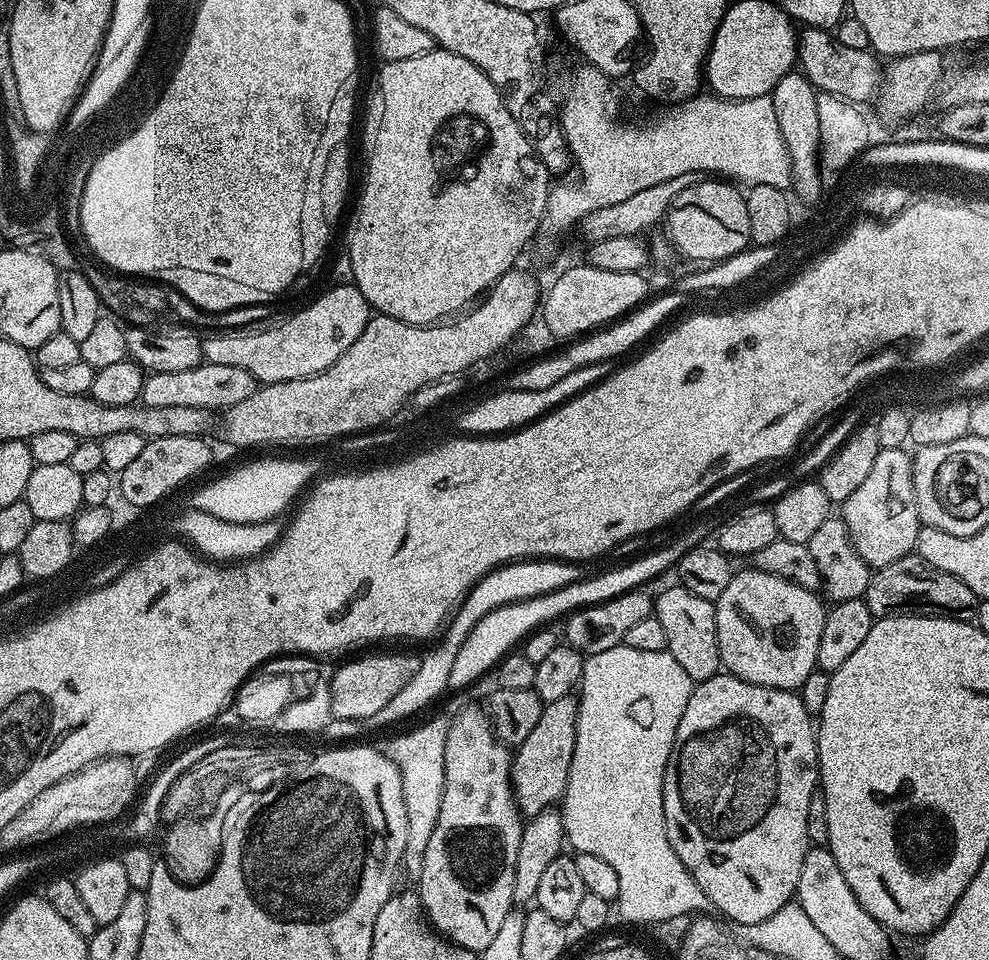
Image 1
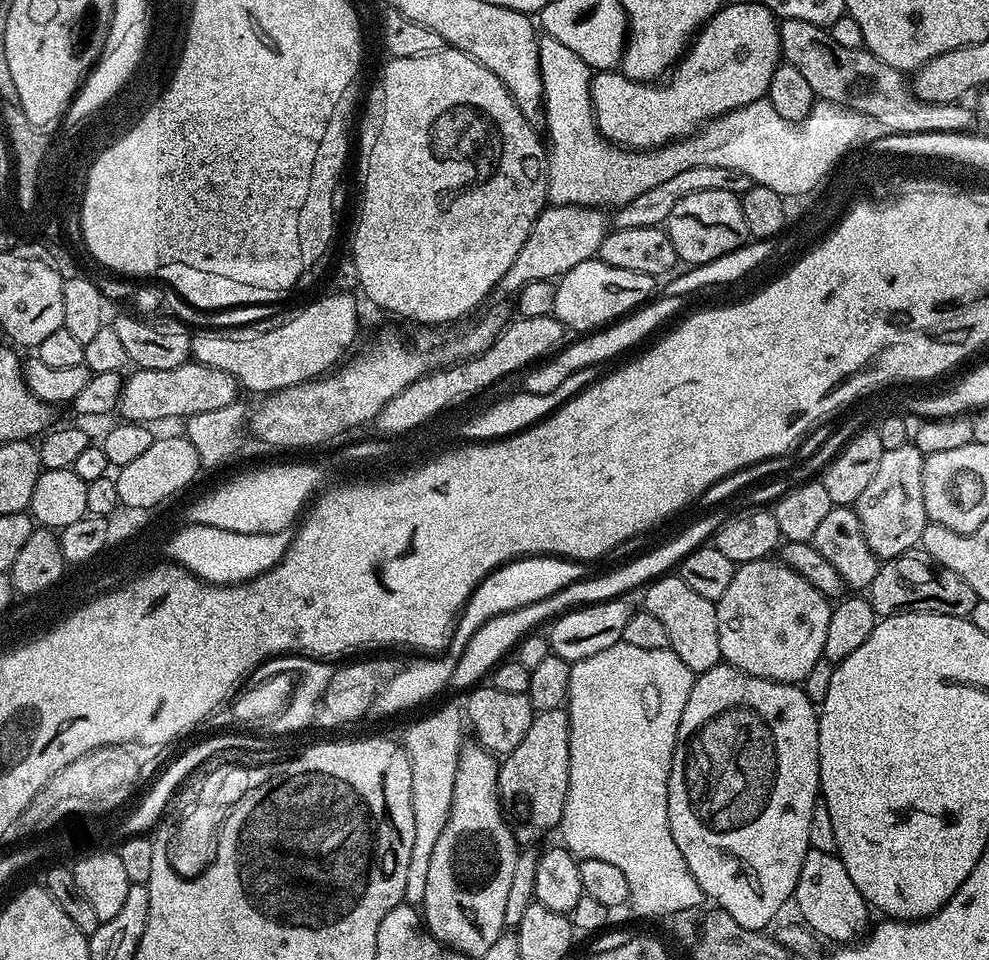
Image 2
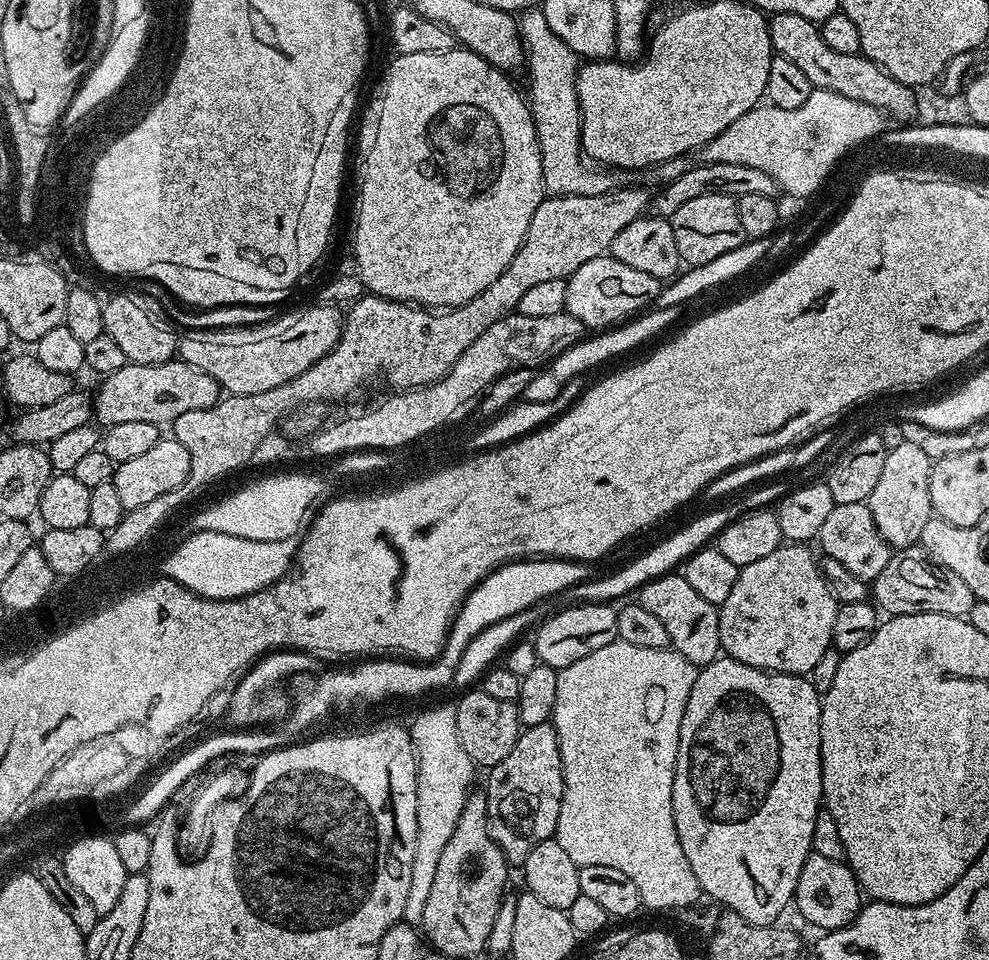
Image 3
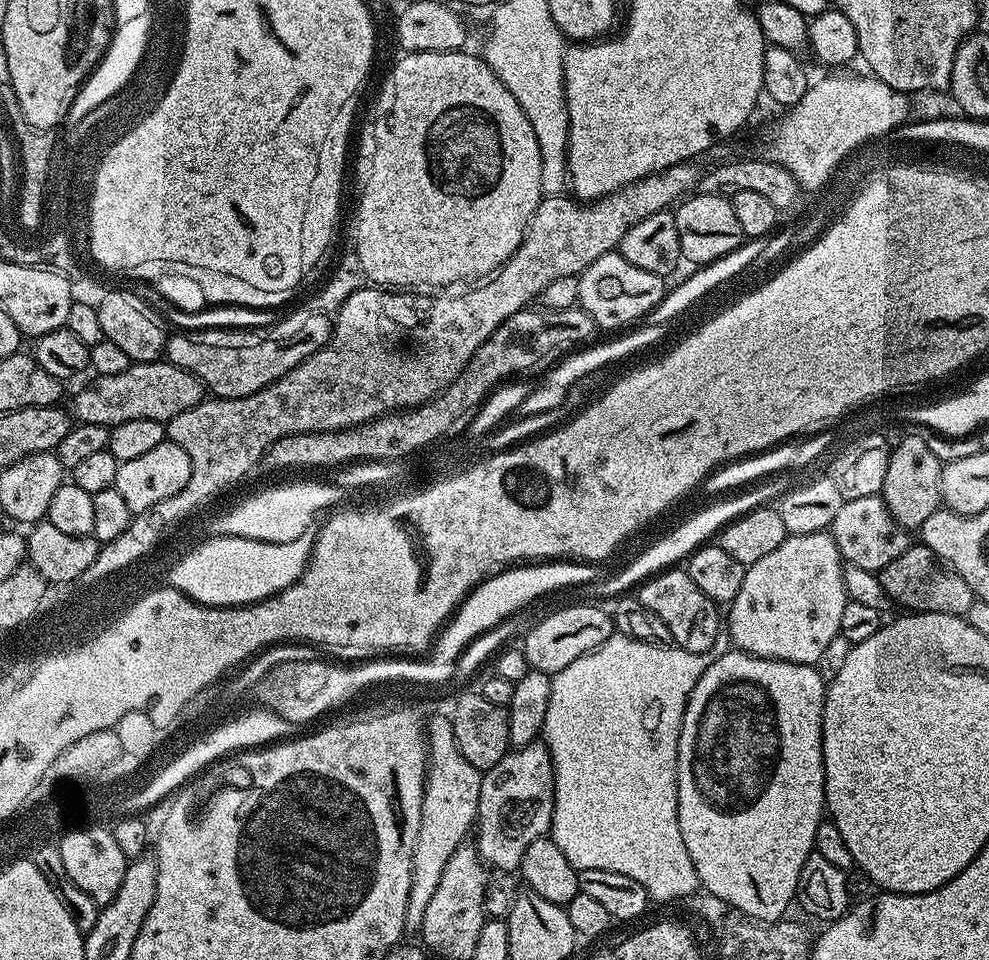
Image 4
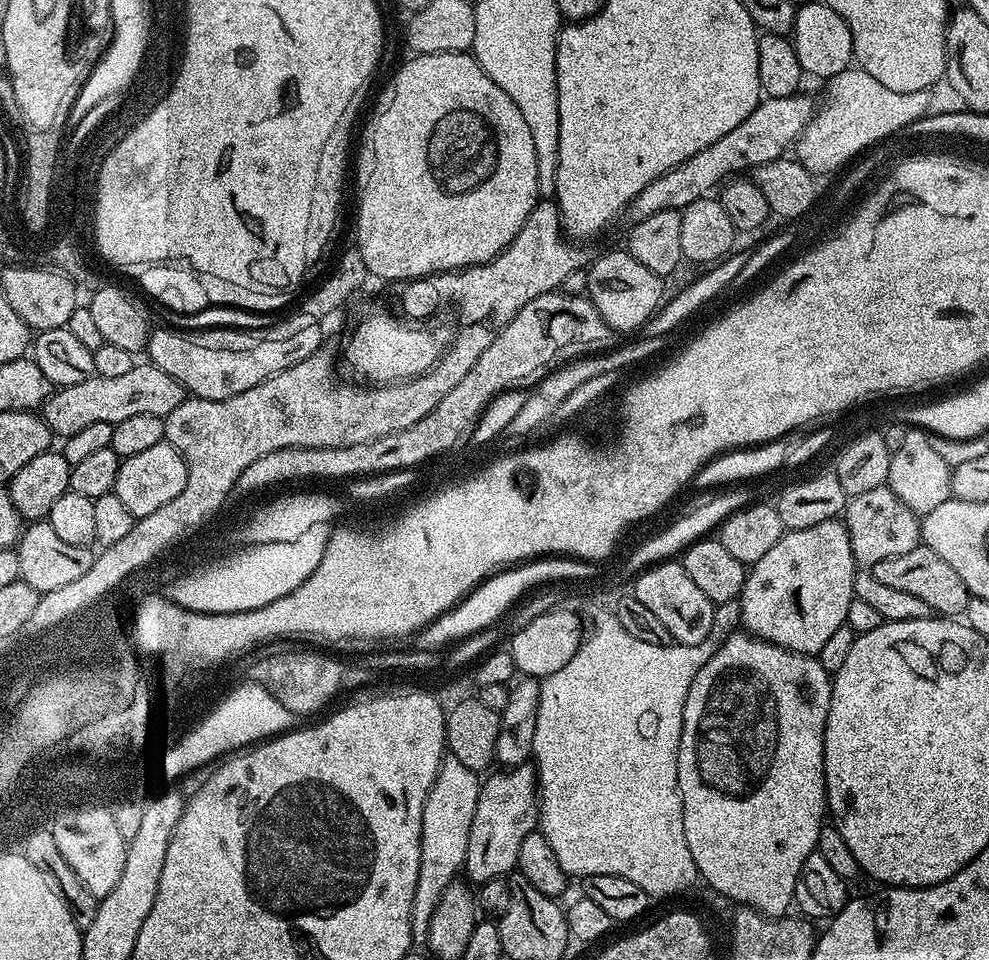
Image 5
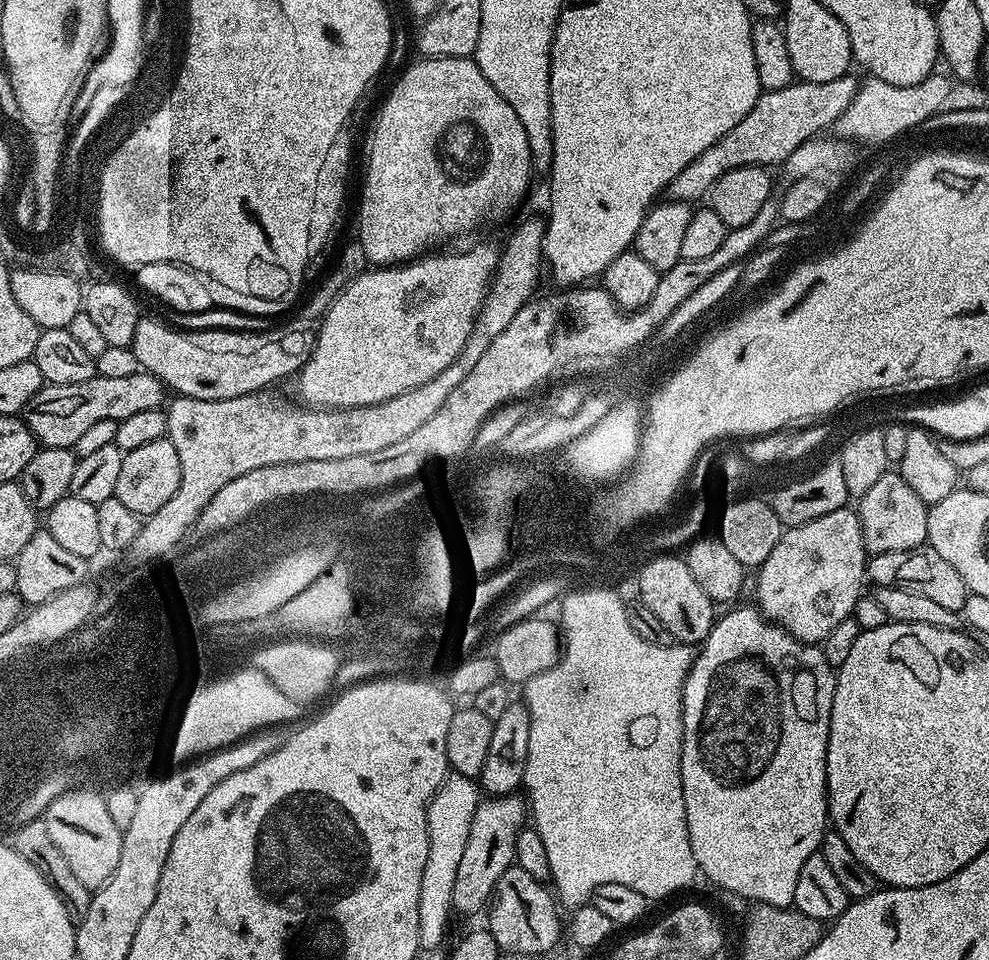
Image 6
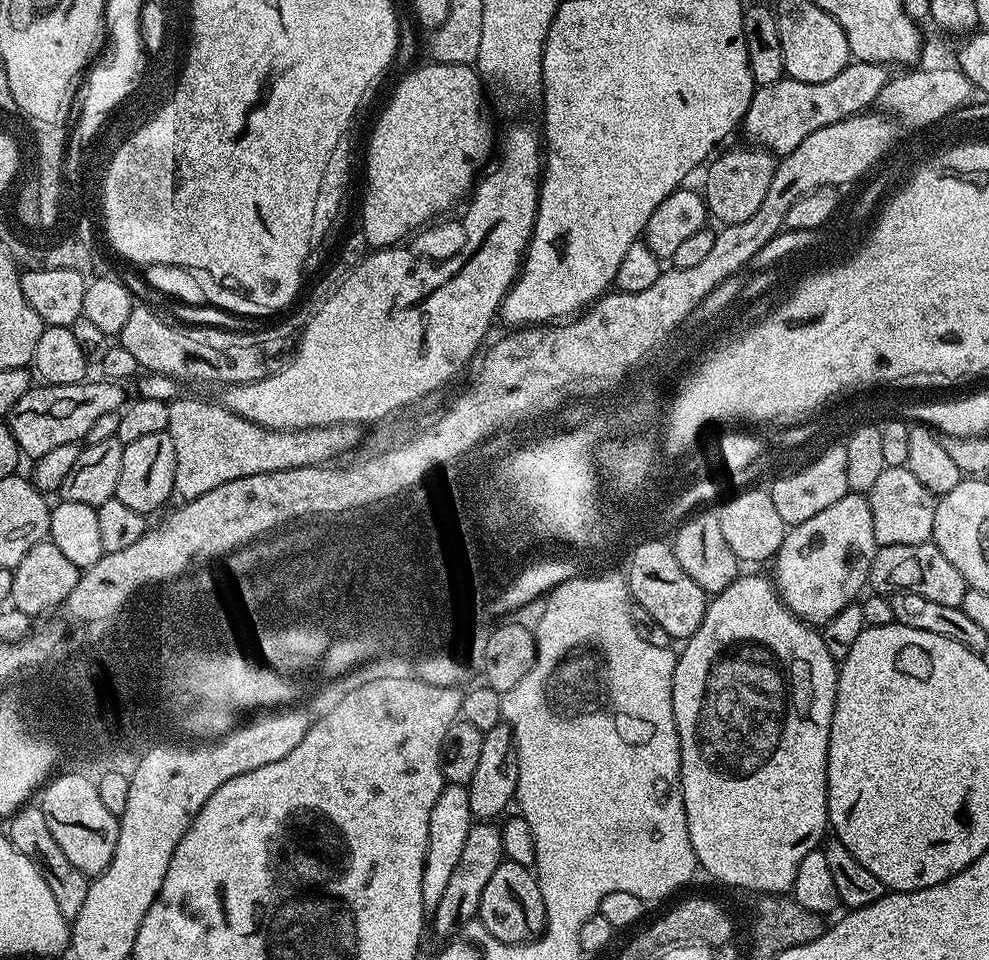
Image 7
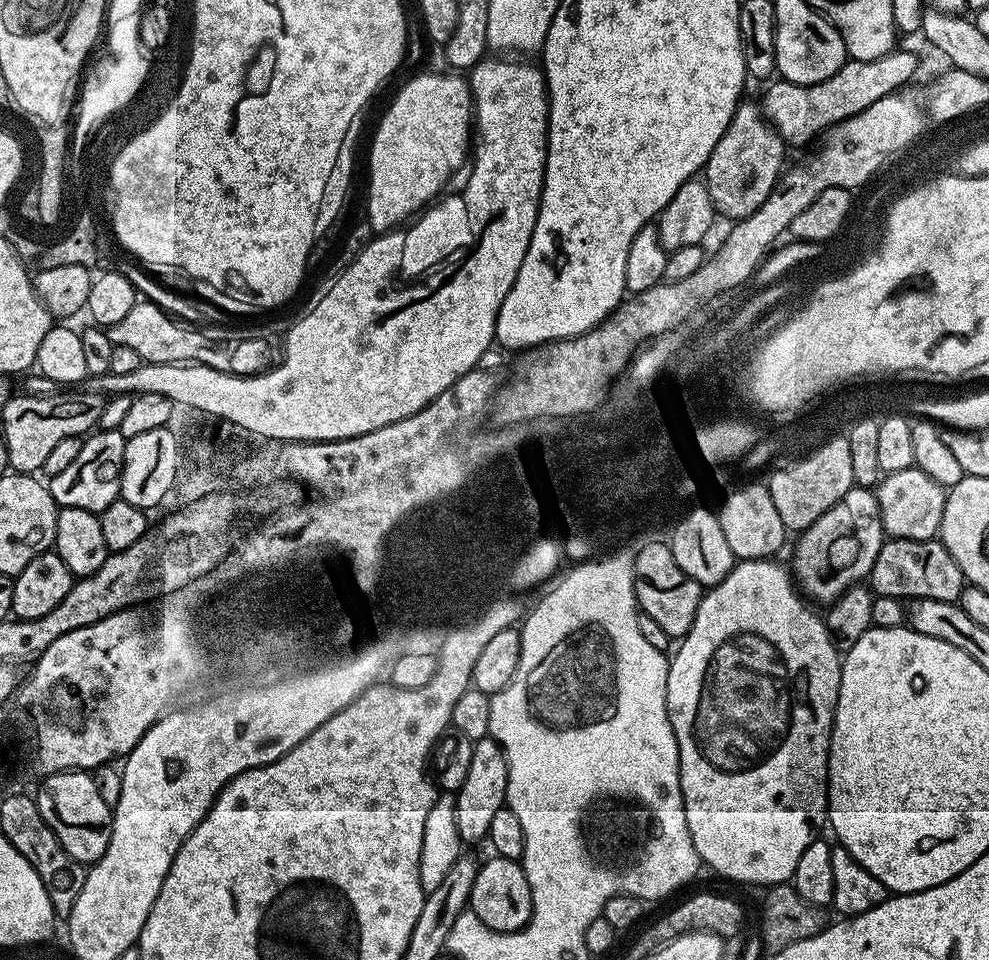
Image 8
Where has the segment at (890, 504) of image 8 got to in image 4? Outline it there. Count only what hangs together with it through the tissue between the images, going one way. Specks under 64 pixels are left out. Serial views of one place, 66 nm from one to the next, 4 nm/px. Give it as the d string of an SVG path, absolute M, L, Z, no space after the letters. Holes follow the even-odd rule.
M883 495L844 501L842 510L834 514L830 535L838 546L840 559L844 564L862 566L862 570L877 574L886 566L890 566L894 558L906 554L910 546L909 533L892 519L888 507L884 505Z

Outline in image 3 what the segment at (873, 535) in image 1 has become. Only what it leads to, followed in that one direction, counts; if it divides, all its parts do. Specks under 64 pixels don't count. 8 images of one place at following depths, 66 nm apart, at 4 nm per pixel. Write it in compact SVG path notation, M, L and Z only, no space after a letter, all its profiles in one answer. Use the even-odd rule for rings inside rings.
M907 438L900 446L886 454L886 466L882 466L882 475L878 478L878 483L875 484L866 503L878 534L894 550L908 550L913 547L911 544L919 545L922 529L928 520L933 519L934 513L930 502L930 474L933 463L926 450L922 450L922 446L918 446L912 438Z

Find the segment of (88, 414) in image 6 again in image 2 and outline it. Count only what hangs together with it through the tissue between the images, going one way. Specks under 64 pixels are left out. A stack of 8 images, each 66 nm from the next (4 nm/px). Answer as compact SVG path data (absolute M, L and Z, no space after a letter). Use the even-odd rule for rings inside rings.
M189 362L182 366L174 366L174 370L146 370L145 368L136 368L133 373L132 377L129 375L127 379L125 379L124 389L120 395L120 402L118 405L118 416L121 421L131 422L134 424L153 422L152 420L176 420L179 416L181 416L181 418L187 418L194 414L207 414L209 410L222 410L222 406L230 406L231 404L237 403L239 396L236 395L241 395L242 392L240 383L238 383L238 381L236 381L230 374L226 374L226 370L214 370L210 366L197 364L195 362Z

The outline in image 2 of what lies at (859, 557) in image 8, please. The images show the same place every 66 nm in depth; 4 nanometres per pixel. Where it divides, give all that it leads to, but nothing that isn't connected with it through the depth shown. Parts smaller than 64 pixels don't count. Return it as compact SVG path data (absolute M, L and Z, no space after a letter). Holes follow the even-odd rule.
M779 559L755 560L739 565L734 578L730 578L730 587L726 590L726 594L722 594L722 598L715 601L715 606L718 614L718 642L723 663L733 664L735 668L746 674L767 680L777 680L783 684L800 684L806 678L806 674L810 674L810 670L814 670L814 662L818 662L823 657L826 646L826 629L830 626L833 605L818 590L814 590L814 586L810 586L810 582L806 582L806 578L802 578L802 574L798 574Z

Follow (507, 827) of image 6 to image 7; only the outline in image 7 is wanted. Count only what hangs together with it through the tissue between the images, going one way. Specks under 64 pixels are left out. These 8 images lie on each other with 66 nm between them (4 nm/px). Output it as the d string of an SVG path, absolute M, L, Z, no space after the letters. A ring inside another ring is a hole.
M492 822L473 823L470 834L466 838L466 847L462 849L462 855L458 858L458 866L454 866L454 874L450 877L446 891L442 894L442 902L431 913L430 928L444 938L452 938L457 935L460 927L471 925L477 919L482 902L482 890L486 882L490 882L494 870L498 870L501 860L504 859L500 828Z

